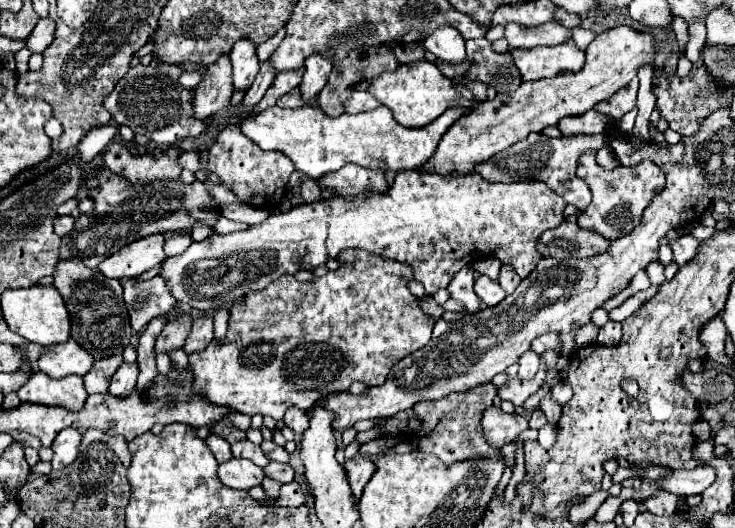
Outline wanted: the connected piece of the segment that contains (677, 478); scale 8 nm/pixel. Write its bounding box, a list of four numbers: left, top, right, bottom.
[659,465,717,497]

